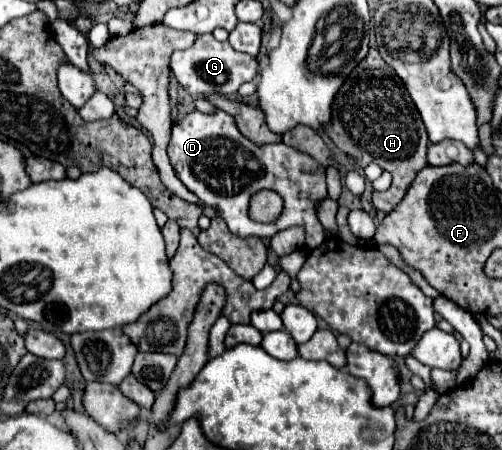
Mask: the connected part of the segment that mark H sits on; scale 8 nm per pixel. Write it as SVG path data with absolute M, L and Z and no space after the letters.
M372 46L368 56L354 68L352 76L344 82L332 106L332 122L328 126L332 142L360 166L370 162L392 174L392 186L385 191L374 191L372 204L376 210L392 210L410 188L416 174L428 166L426 150L428 136L424 124L408 90L398 74L384 62L378 48Z

